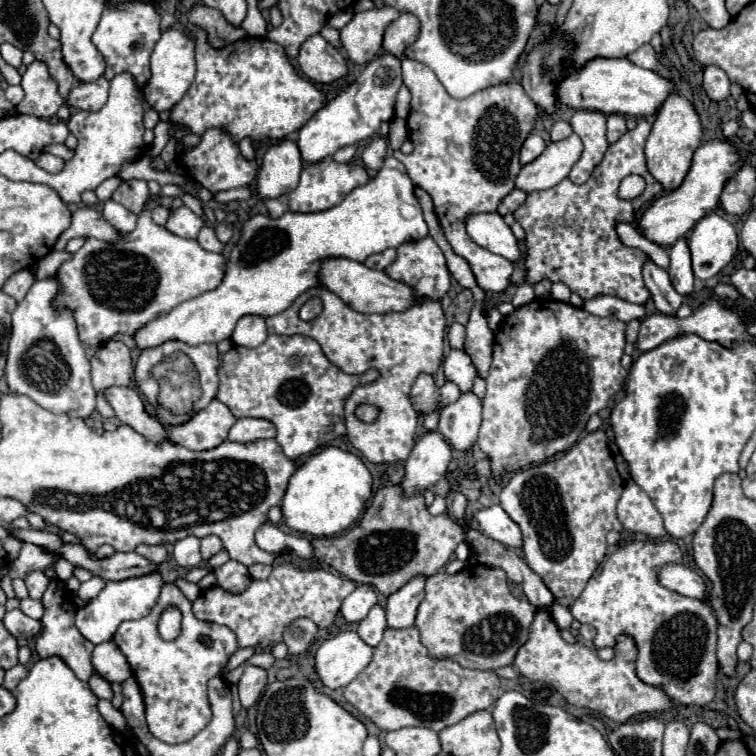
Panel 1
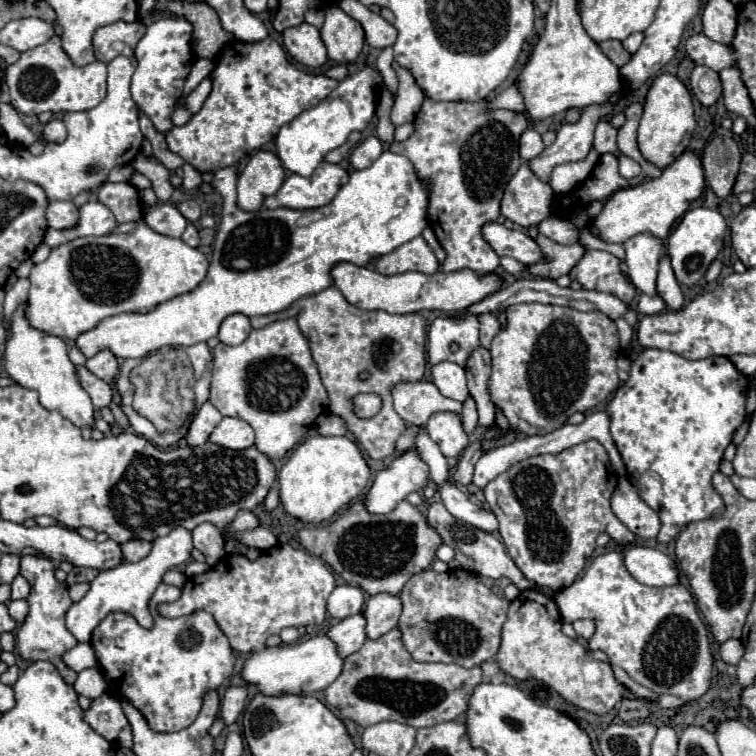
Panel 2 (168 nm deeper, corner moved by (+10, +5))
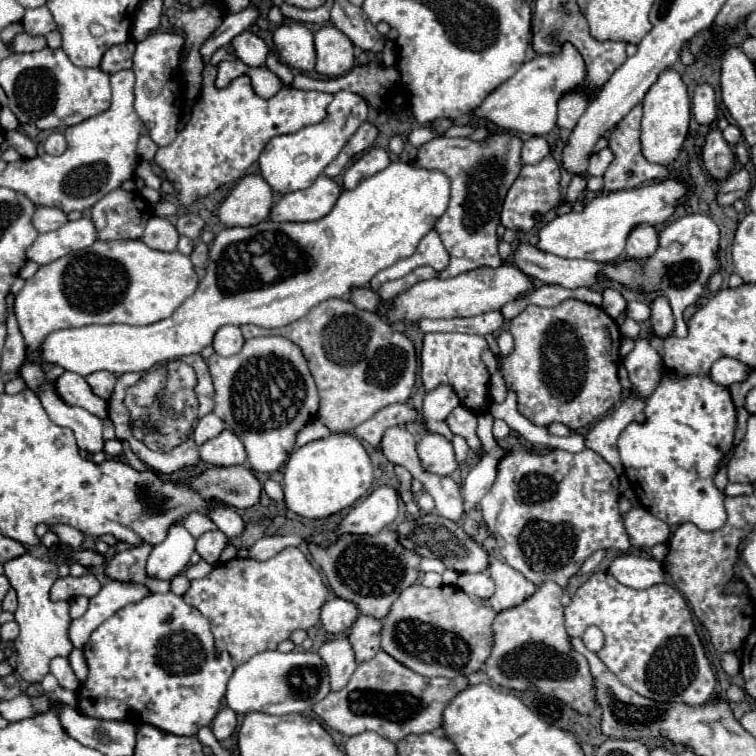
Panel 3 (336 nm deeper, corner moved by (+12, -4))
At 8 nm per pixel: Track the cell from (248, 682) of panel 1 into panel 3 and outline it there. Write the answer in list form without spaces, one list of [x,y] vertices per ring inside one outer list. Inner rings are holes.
[[[224,707],[222,711],[218,711],[218,715],[214,717],[210,729],[212,729],[212,733],[214,733],[214,737],[218,741],[228,739],[234,733],[234,729],[236,729],[236,715],[232,713],[232,709]]]

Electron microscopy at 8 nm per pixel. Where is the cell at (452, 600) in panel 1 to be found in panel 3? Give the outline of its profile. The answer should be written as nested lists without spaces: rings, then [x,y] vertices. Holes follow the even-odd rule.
[[[412,585],[406,591],[400,593],[400,597],[392,603],[390,613],[382,619],[382,641],[380,649],[394,657],[404,667],[424,675],[424,677],[468,677],[474,671],[480,671],[484,667],[484,661],[488,659],[488,653],[492,651],[492,621],[496,613],[492,607],[484,607],[474,603],[464,591],[458,587],[436,587],[428,589],[424,585]]]

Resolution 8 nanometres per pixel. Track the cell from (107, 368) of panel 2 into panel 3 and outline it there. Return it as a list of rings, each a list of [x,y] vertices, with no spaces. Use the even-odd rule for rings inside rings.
[[[96,371],[96,373],[88,375],[86,381],[97,396],[108,400],[115,388],[116,375],[108,373],[108,371]]]

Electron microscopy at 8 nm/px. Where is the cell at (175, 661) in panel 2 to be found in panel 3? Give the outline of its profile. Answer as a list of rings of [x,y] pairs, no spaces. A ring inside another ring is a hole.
[[[150,593],[142,601],[118,609],[90,635],[82,651],[88,663],[88,677],[76,691],[78,711],[82,715],[102,721],[148,723],[182,737],[196,735],[200,727],[212,723],[214,715],[220,711],[226,683],[234,673],[232,657],[228,653],[216,655],[208,619],[174,593]]]

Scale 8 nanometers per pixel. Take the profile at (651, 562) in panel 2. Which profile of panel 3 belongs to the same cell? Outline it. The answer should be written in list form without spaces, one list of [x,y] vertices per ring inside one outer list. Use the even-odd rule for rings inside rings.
[[[620,555],[610,563],[608,569],[622,585],[634,587],[634,589],[648,589],[652,585],[658,585],[664,581],[666,573],[662,563],[656,559],[644,559],[634,555]]]

